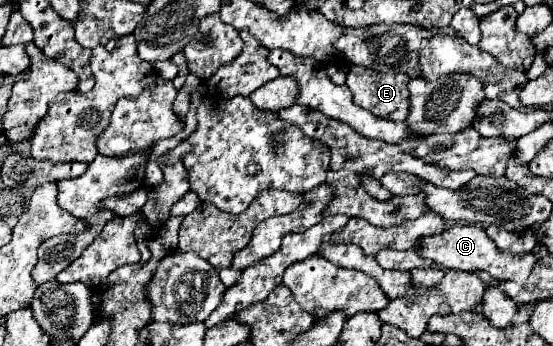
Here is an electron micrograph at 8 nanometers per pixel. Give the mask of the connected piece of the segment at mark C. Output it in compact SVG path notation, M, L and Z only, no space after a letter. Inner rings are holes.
M455 225L439 237L425 237L415 245L415 249L435 261L441 269L459 269L459 271L487 271L495 281L525 281L531 275L531 269L535 267L537 259L533 253L503 253L497 249L497 245L485 235L485 229L479 225Z

